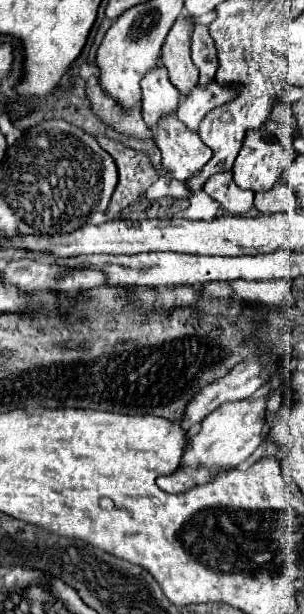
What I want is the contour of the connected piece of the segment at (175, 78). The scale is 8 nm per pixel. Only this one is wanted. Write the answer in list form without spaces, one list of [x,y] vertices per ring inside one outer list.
[[[179,19],[171,27],[163,45],[163,65],[169,71],[171,83],[181,95],[187,95],[199,79],[199,71],[191,59],[191,27],[193,19]]]

